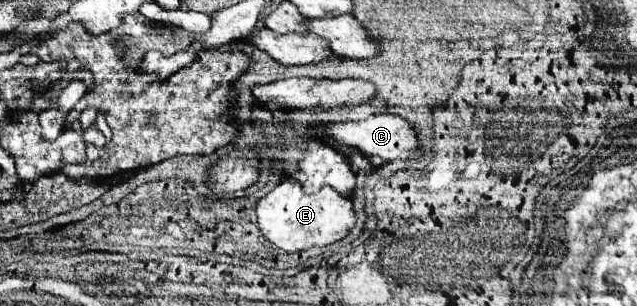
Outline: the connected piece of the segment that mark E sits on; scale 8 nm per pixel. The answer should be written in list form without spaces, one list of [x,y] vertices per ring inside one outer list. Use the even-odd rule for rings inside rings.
[[[283,179],[275,189],[271,189],[271,193],[257,201],[257,219],[265,239],[285,253],[295,253],[345,237],[355,223],[355,213],[351,199],[341,197],[329,185],[325,185],[317,195],[305,195],[297,181]]]

